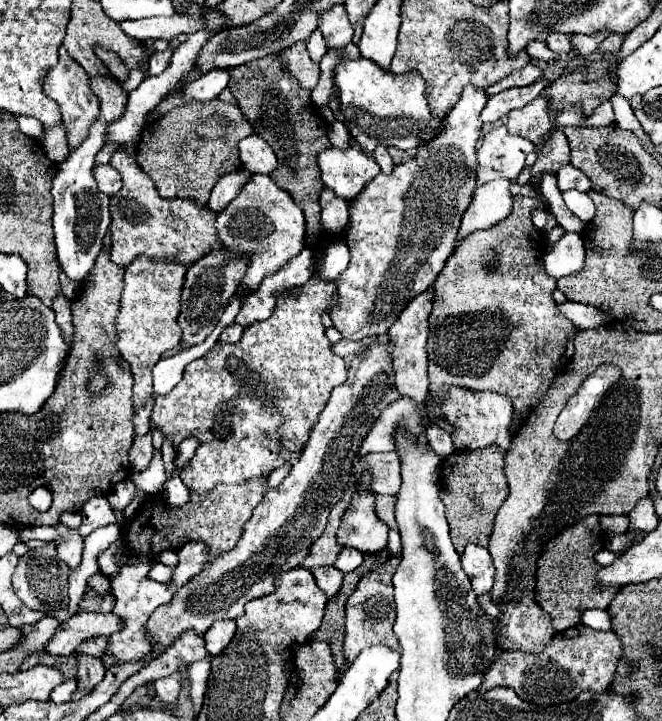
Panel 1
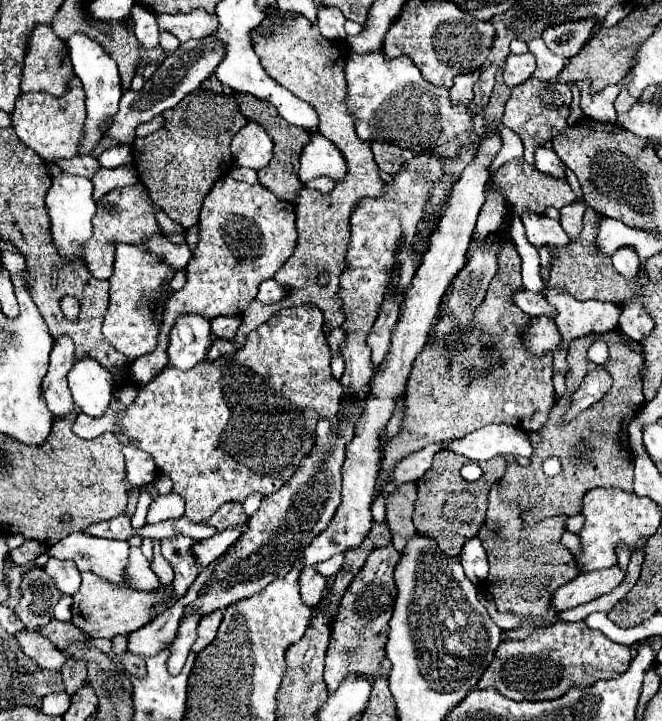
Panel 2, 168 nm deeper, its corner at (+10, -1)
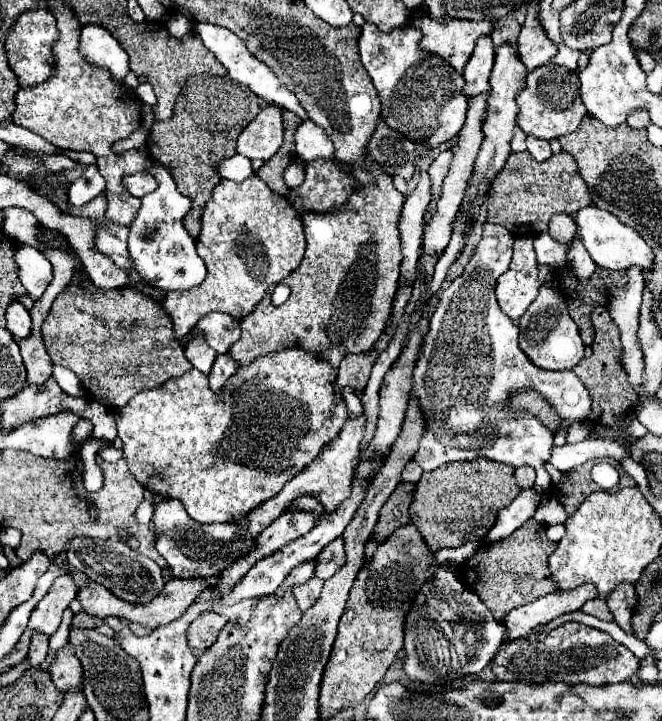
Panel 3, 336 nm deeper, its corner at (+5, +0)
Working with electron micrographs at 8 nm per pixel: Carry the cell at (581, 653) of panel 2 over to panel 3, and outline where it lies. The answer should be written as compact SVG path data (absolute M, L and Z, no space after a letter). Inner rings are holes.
M566 622L548 634L530 634L522 640L506 642L494 658L494 674L504 682L566 682L566 684L612 684L630 680L638 668L638 658L618 644L610 634L578 624Z

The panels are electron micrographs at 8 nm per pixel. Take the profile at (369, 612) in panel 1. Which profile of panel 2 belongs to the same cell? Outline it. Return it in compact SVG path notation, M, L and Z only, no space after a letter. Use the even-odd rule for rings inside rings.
M393 545L375 549L345 591L339 605L339 615L333 621L331 643L325 659L325 683L329 693L333 693L343 681L343 677L349 673L375 675L379 671L379 665L385 659L385 641L389 629L387 623L391 619L393 601L397 593L393 585L393 569L399 557L401 553Z

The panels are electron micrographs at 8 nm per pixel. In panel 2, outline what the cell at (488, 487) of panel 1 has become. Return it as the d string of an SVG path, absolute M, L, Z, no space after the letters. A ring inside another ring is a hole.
M441 451L435 455L431 469L417 481L417 501L413 511L413 523L419 533L431 535L443 553L449 557L459 557L461 547L471 537L477 537L487 511L487 493L489 487L501 481L505 473L505 459L493 457L489 461L481 461L479 467L483 469L483 475L477 481L465 481L459 473L459 469L469 463L467 457L457 455L453 451Z

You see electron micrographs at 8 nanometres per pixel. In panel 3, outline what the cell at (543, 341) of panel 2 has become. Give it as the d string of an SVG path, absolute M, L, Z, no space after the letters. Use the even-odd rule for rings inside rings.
M550 282L540 286L538 298L528 306L518 322L520 328L520 350L532 364L542 370L572 370L584 358L584 344L578 334L578 326L566 310L566 302L558 288Z

